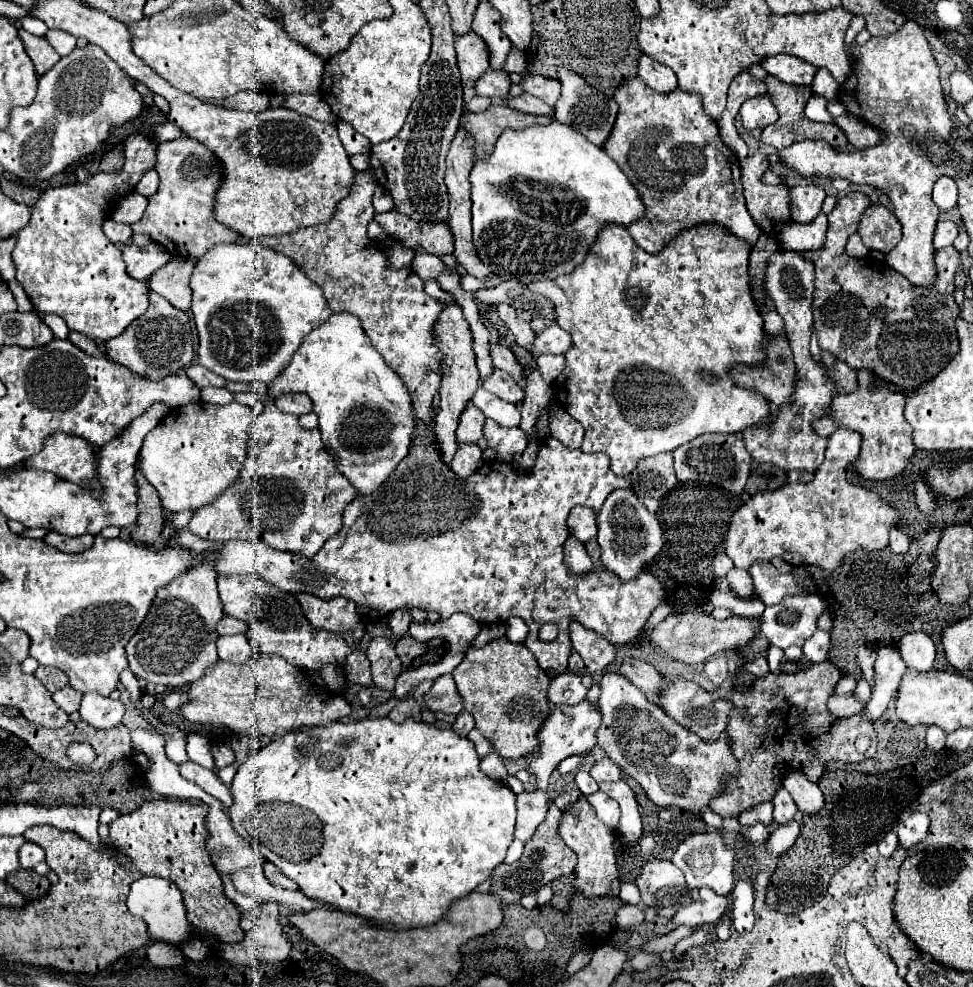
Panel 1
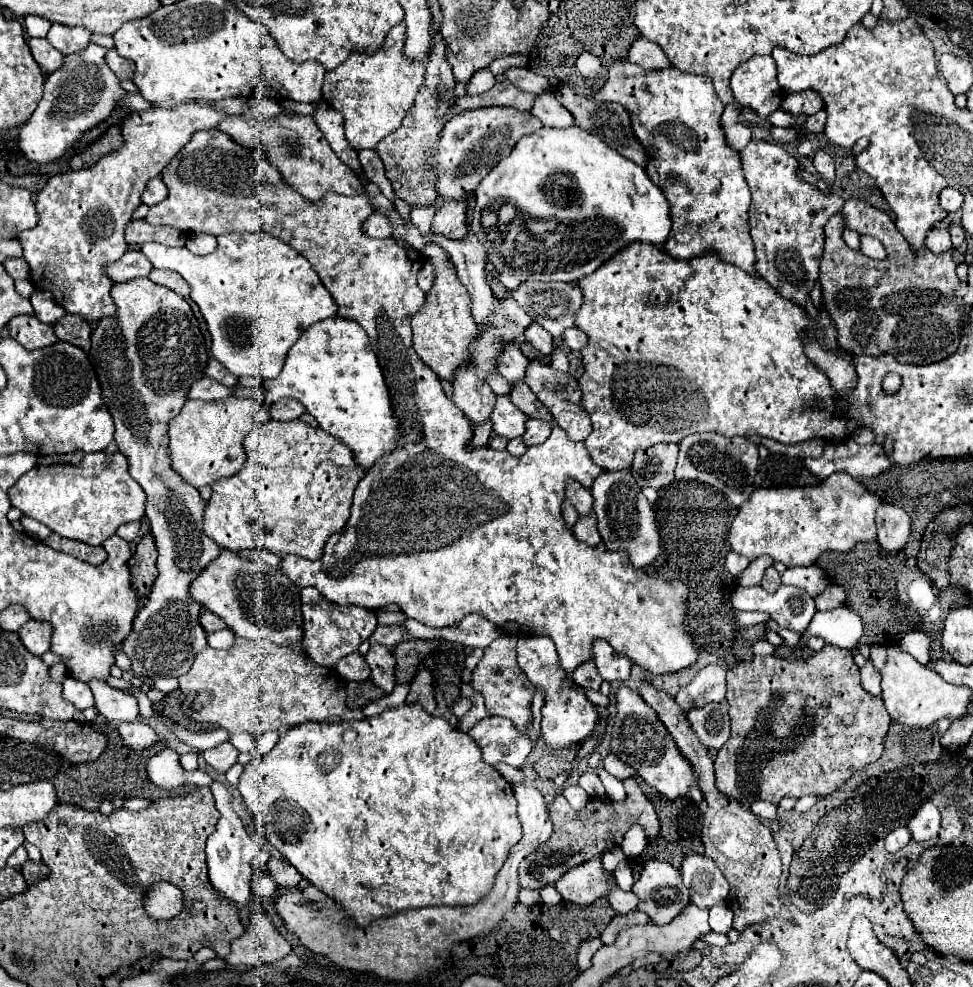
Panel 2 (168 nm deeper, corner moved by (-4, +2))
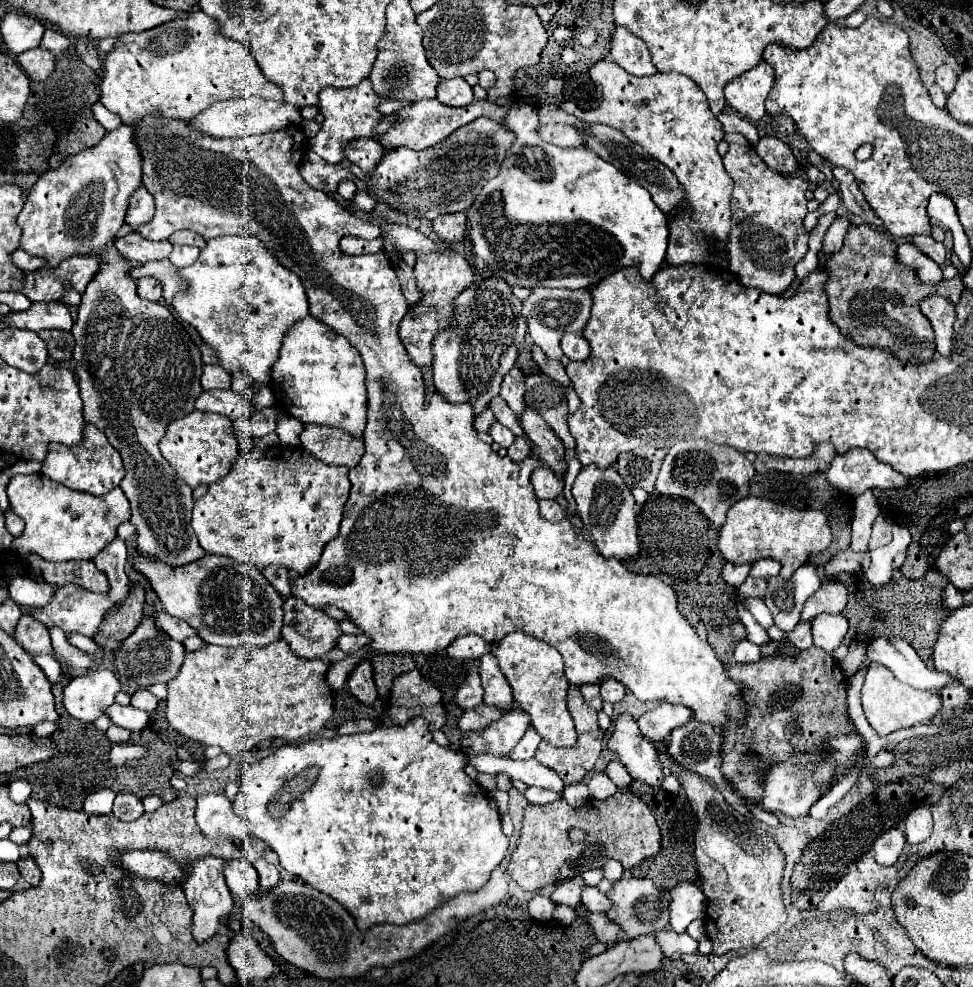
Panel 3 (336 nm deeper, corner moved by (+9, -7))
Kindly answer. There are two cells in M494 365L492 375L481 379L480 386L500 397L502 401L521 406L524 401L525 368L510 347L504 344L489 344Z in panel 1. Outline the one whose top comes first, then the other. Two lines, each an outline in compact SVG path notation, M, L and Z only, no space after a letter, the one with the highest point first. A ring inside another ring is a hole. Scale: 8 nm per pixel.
M489 344L491 359L495 369L501 369L512 377L513 381L524 386L527 382L525 368L516 358L516 354L511 351L510 347L504 344Z
M494 368L492 375L481 379L480 386L490 391L490 393L494 393L494 395L507 403L512 403L520 407L524 401L524 386L513 381L512 377L509 377L508 373L505 373L501 369Z

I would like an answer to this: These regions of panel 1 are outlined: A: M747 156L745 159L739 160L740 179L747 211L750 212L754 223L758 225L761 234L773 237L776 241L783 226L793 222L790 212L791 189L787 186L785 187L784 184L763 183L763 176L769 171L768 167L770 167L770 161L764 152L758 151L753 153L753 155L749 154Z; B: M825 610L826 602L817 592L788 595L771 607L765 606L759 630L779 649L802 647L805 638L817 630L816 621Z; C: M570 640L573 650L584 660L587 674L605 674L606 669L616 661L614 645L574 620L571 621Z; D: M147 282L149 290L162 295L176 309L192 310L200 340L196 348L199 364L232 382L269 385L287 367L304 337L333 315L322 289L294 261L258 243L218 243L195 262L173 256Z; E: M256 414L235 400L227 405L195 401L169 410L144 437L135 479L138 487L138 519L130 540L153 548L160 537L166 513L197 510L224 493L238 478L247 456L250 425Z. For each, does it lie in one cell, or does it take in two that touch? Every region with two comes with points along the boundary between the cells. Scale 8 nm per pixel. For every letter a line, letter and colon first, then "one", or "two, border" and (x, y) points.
A: one
B: one
C: one
D: two, border (195, 262), (188, 281), (191, 291), (191, 308)
E: two, border (138, 468), (144, 479), (155, 489), (161, 503), (161, 509), (165, 513)

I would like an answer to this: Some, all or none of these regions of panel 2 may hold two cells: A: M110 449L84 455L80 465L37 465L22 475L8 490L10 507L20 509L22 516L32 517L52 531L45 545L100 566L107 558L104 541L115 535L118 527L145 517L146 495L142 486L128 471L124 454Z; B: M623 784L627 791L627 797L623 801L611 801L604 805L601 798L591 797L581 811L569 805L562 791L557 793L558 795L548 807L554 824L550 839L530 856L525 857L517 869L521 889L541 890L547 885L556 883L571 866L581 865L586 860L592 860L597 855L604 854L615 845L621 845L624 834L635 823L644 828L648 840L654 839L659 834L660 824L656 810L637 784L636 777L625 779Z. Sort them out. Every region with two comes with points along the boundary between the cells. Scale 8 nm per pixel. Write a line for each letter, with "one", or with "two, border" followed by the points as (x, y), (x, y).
A: two, border (52, 532), (76, 541), (102, 545)
B: one

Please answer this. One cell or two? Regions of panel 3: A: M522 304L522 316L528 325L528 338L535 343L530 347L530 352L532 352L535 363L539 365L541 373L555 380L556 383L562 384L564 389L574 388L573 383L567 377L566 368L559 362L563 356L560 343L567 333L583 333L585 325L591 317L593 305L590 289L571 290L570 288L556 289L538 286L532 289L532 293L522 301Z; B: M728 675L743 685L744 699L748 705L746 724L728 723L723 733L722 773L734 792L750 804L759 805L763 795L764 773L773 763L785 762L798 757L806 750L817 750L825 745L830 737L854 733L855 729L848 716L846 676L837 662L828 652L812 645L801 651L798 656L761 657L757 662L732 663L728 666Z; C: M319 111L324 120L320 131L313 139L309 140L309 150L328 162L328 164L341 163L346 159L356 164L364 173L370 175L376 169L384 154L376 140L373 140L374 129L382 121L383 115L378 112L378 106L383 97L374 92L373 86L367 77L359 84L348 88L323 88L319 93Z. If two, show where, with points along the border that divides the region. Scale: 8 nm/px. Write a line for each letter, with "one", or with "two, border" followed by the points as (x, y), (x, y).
A: two, border (535, 345), (548, 357), (558, 360)
B: one
C: two, border (371, 137), (355, 137), (343, 150), (345, 158)

